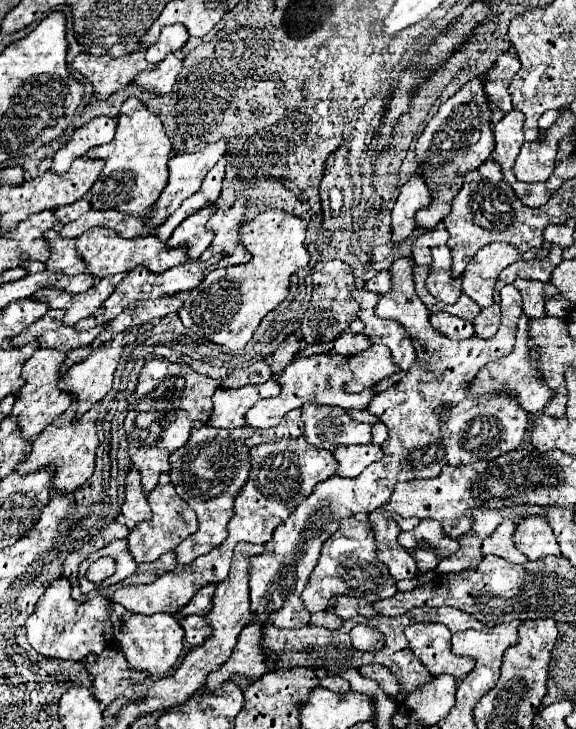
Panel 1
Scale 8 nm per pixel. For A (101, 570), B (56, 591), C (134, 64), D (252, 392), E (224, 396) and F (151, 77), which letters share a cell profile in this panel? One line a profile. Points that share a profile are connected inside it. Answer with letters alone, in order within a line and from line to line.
A
B
C
D E
F

